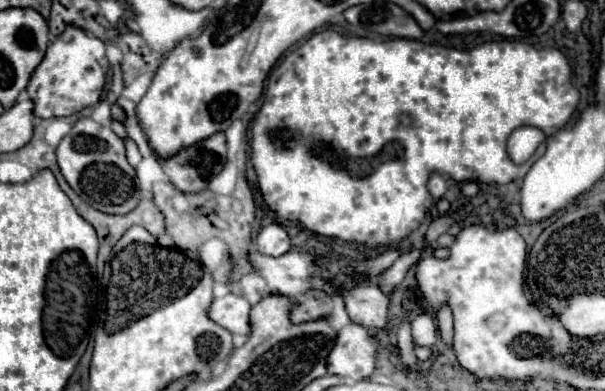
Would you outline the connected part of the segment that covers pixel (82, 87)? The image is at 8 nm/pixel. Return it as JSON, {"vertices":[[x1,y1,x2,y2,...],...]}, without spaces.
{"vertices":[[68,25,66,31,48,45,42,63,34,69,28,81,26,93,34,103,34,117,66,117,78,113,88,105,98,103,108,69,110,65,106,59,106,45,100,39,88,35,86,31]]}

